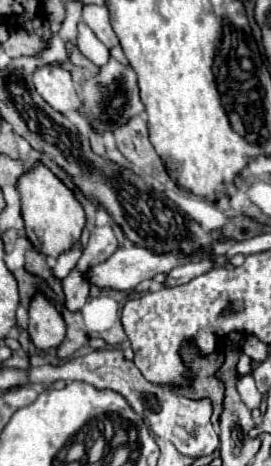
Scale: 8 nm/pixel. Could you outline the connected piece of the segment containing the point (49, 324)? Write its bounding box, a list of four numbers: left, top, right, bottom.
[28,293,66,351]

